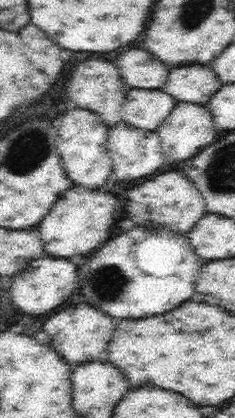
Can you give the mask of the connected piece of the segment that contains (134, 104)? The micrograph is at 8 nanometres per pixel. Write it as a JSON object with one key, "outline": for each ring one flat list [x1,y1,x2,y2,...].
{"outline":[[130,87,122,105,122,119,135,127,156,130,175,101,162,88]]}

